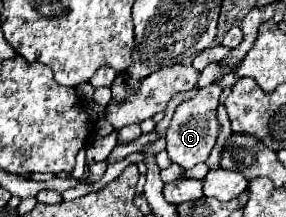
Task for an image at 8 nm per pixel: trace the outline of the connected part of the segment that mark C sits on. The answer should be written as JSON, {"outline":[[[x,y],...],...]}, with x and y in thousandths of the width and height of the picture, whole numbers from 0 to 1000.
{"outline":[[[727,392],[727,401],[706,401],[671,456],[650,456],[615,493],[594,585],[580,604],[580,696],[601,751],[622,751],[629,770],[664,779],[685,751],[706,751],[727,733],[741,677],[755,668],[755,622],[769,585],[755,548],[755,493],[769,465],[769,429],[776,410],[762,392]]]}

